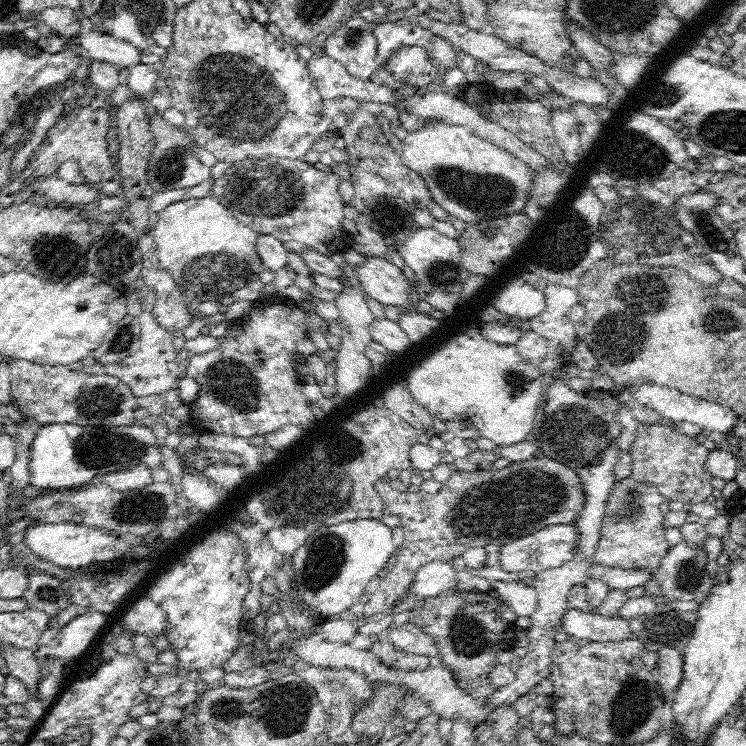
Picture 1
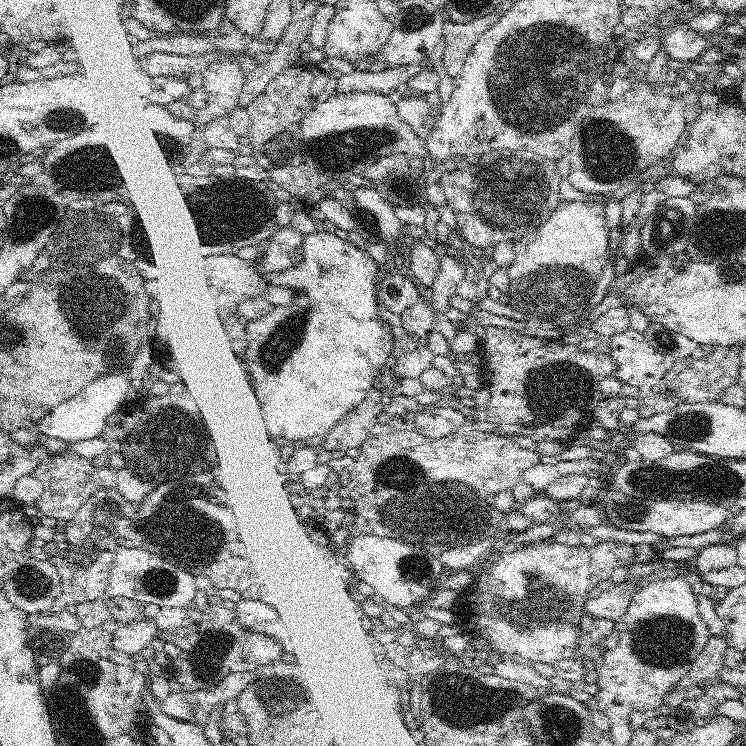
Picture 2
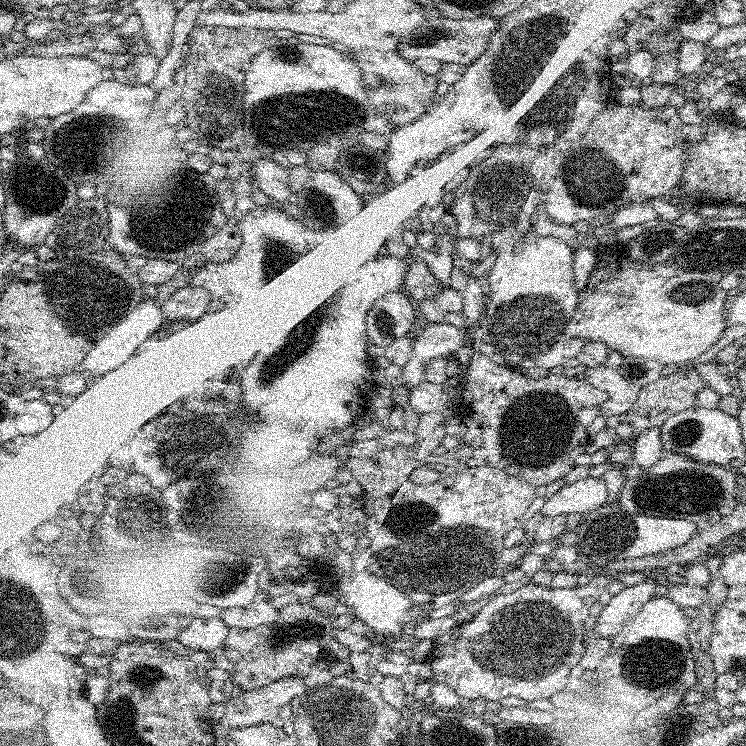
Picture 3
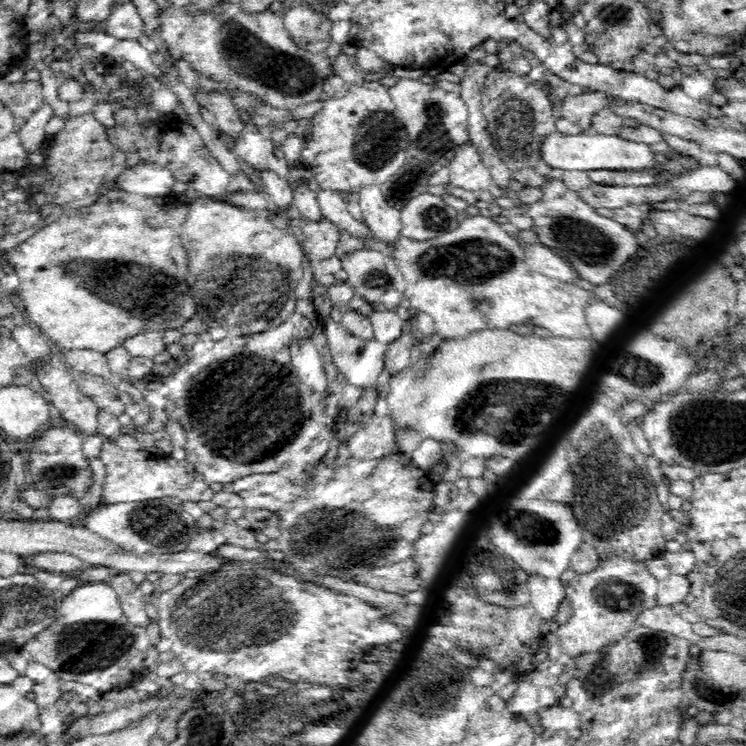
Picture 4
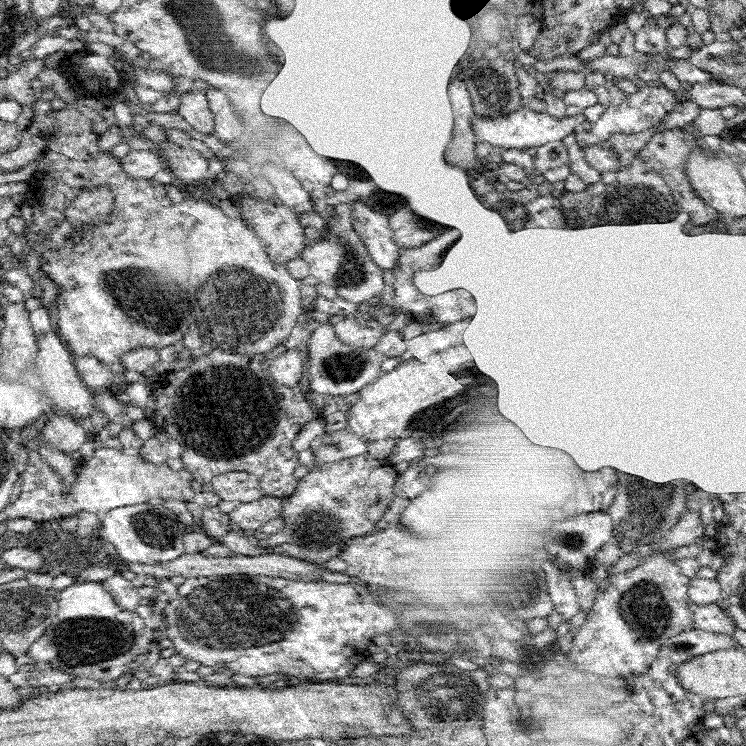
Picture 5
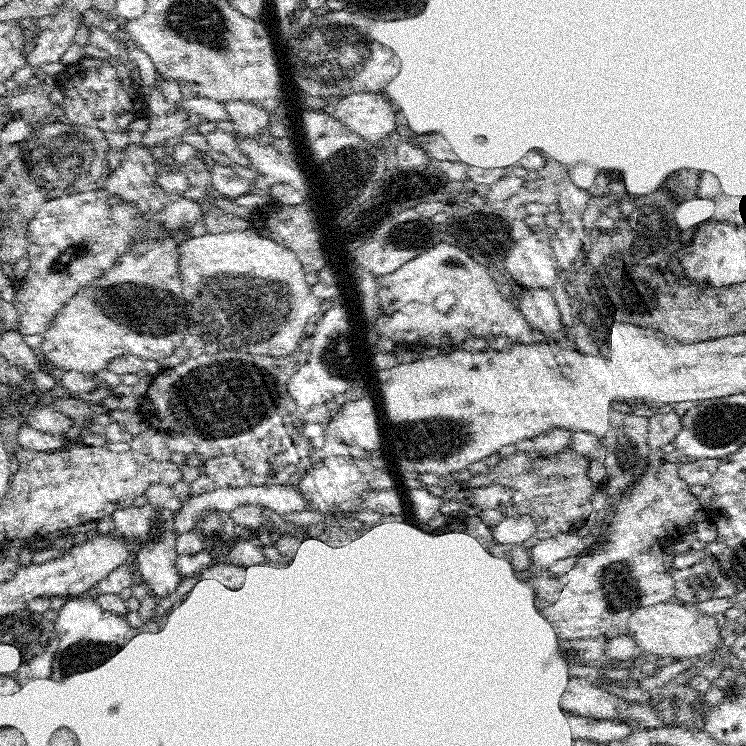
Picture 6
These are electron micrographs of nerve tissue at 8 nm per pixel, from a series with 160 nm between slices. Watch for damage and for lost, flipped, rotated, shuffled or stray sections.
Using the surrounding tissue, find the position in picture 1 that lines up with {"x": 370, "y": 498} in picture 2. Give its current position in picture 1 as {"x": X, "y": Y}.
{"x": 374, "y": 471}

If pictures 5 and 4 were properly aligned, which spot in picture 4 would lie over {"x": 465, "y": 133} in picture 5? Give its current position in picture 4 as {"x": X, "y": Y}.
{"x": 477, "y": 138}

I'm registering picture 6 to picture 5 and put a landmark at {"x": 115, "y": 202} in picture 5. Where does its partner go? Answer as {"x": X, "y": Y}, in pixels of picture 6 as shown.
{"x": 95, "y": 216}

